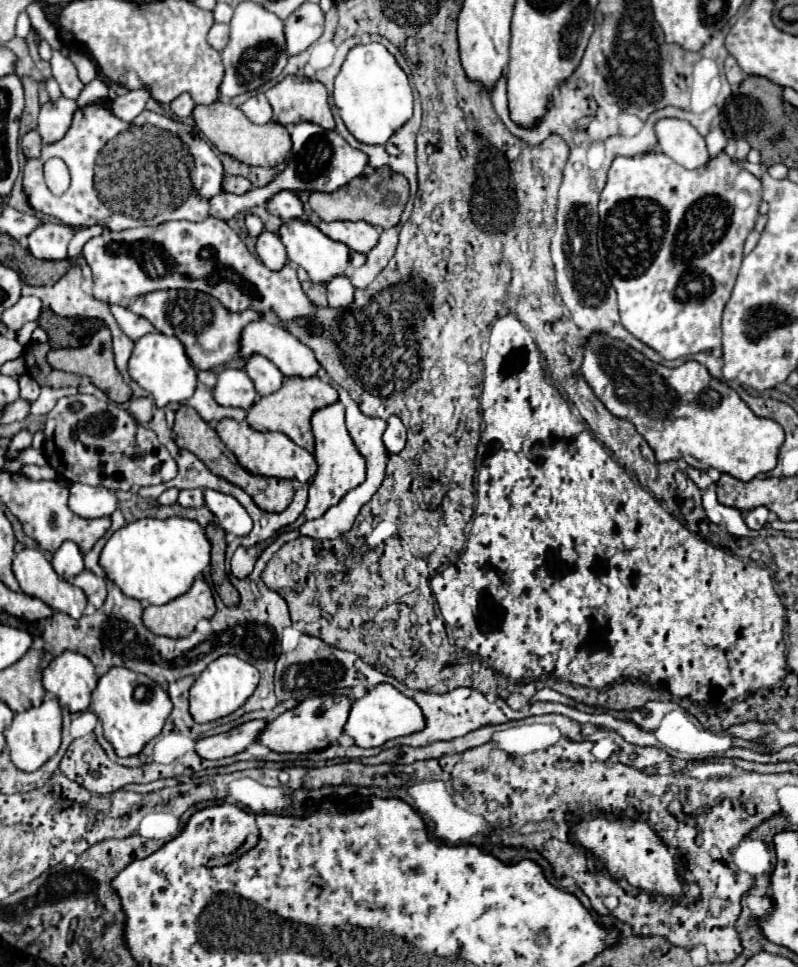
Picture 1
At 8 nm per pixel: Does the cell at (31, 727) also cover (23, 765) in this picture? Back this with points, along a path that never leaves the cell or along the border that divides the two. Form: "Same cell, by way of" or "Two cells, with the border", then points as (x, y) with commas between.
Same cell, by way of (27, 738)

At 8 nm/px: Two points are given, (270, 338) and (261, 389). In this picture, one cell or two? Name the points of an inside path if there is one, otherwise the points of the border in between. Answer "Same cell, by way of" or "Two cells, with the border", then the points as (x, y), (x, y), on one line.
Two cells, with the border (250, 357), (255, 354), (263, 355), (266, 359), (272, 361), (285, 376)

